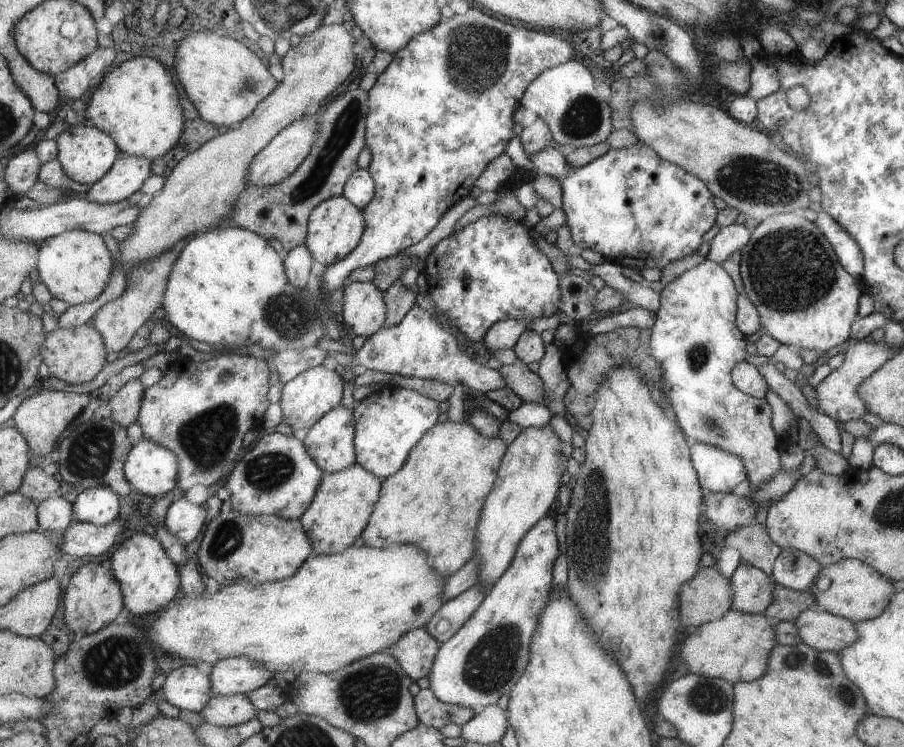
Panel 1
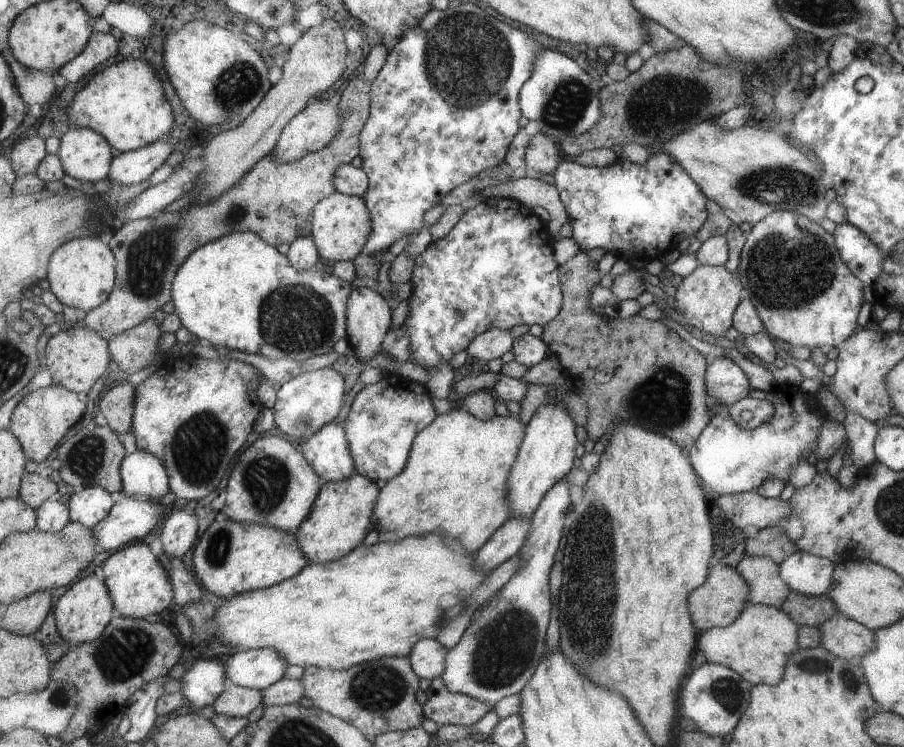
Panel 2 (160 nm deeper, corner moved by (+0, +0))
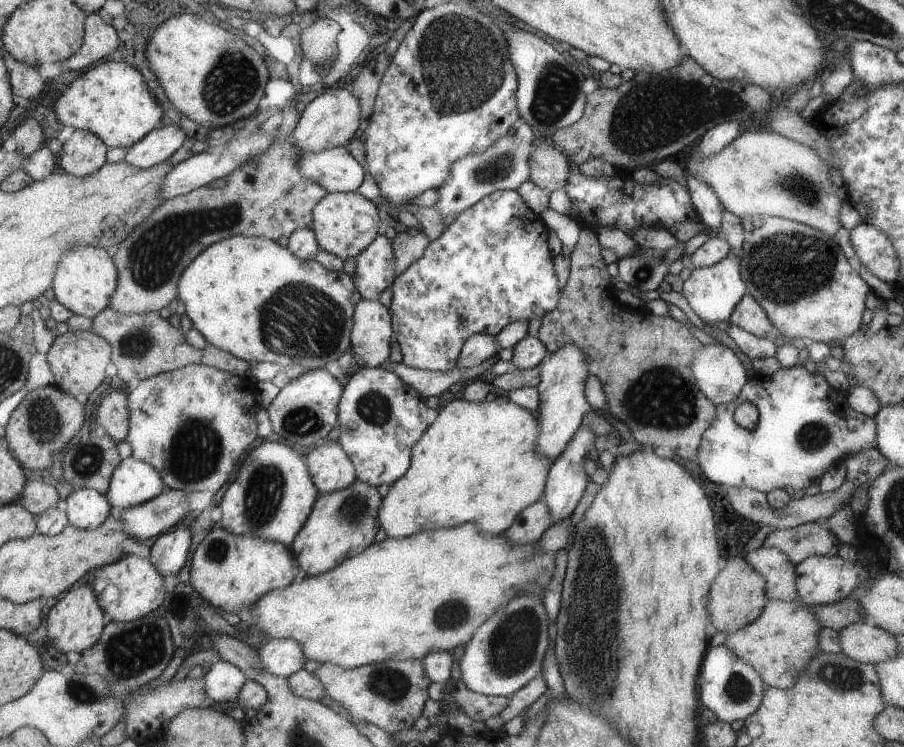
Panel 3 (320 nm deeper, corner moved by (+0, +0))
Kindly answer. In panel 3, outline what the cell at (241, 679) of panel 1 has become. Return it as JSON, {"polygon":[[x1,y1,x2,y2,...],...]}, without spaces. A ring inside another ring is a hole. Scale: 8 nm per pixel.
{"polygon":[[294,638,272,639,258,651,264,669,285,678,303,669,308,660,303,645]]}

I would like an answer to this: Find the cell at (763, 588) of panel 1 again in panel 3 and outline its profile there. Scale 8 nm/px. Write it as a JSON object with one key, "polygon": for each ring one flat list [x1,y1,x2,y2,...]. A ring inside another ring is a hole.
{"polygon":[[760,547,749,551,744,559,766,578,766,598,797,600,795,565,778,548]]}

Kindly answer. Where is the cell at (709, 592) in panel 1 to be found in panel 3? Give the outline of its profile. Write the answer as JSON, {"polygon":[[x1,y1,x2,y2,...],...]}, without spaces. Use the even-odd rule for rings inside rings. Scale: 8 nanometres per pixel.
{"polygon":[[729,557,725,559,725,566,713,582,709,590,710,625,716,631,726,633,739,631,741,627,757,619,765,604,768,602,765,594,766,578,746,562,744,557]]}

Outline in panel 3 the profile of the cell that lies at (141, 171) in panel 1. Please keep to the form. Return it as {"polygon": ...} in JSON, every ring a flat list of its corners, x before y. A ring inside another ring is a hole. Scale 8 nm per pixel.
{"polygon":[[177,124,159,126,128,149,123,161,140,169,151,168,171,158,187,138,187,131]]}

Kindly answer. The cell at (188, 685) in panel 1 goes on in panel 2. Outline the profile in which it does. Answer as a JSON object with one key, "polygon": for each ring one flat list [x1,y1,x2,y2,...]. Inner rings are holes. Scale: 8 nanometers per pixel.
{"polygon":[[201,660,193,664,181,680,181,691,198,706,198,712,204,706,213,705,230,686,226,666,215,661]]}

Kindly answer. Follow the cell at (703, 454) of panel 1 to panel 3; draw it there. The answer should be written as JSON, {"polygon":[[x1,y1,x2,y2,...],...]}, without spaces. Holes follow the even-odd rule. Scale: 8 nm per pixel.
{"polygon":[[802,365,779,367,771,375,754,375,745,383,736,400,716,405,713,422,704,432,694,459,698,460,702,473,713,484,729,487,749,487,767,494,773,489,793,488,795,491,811,485,811,480,819,478,835,464,845,460,865,448,875,448,876,421,853,411,847,403,847,393,834,389,823,375,808,372],[737,401,750,401,759,412,754,429,744,429,733,420]]}

